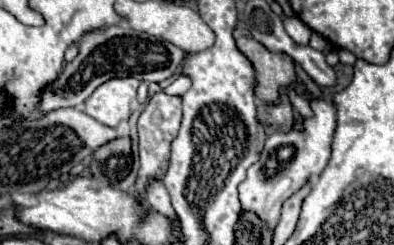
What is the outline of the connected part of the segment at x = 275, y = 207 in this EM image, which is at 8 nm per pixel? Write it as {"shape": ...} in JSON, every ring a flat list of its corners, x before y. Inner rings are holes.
{"shape":[[311,101,309,105,311,105,311,111,313,111,313,117,303,117,303,129,297,131,295,123,293,123,287,133,275,131,267,139,265,149,261,153,261,159,255,165,249,167,247,179,239,185,239,197,241,197,243,211,255,211,269,225,277,225,283,201,289,199,297,189,301,189,301,185,305,185,305,181,309,181,311,173,319,175,325,169,325,165,331,157,331,141,333,141,333,133,335,133,335,113,337,113,337,109,335,109,333,101],[285,145,293,147,293,151,295,151,293,157,289,157,287,161,281,161,277,173,267,175,265,173,267,163]]}

